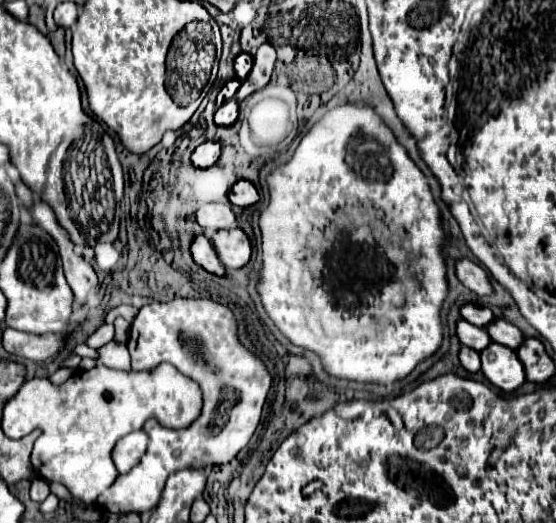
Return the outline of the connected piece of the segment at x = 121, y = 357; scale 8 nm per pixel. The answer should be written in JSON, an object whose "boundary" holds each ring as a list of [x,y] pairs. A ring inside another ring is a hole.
{"boundary":[[[109,342],[107,346],[103,346],[99,350],[101,358],[99,362],[109,366],[109,368],[117,368],[117,370],[125,370],[125,372],[133,372],[131,368],[131,358],[129,358],[129,352],[127,352],[127,346],[123,344],[117,344],[117,342]]]}

